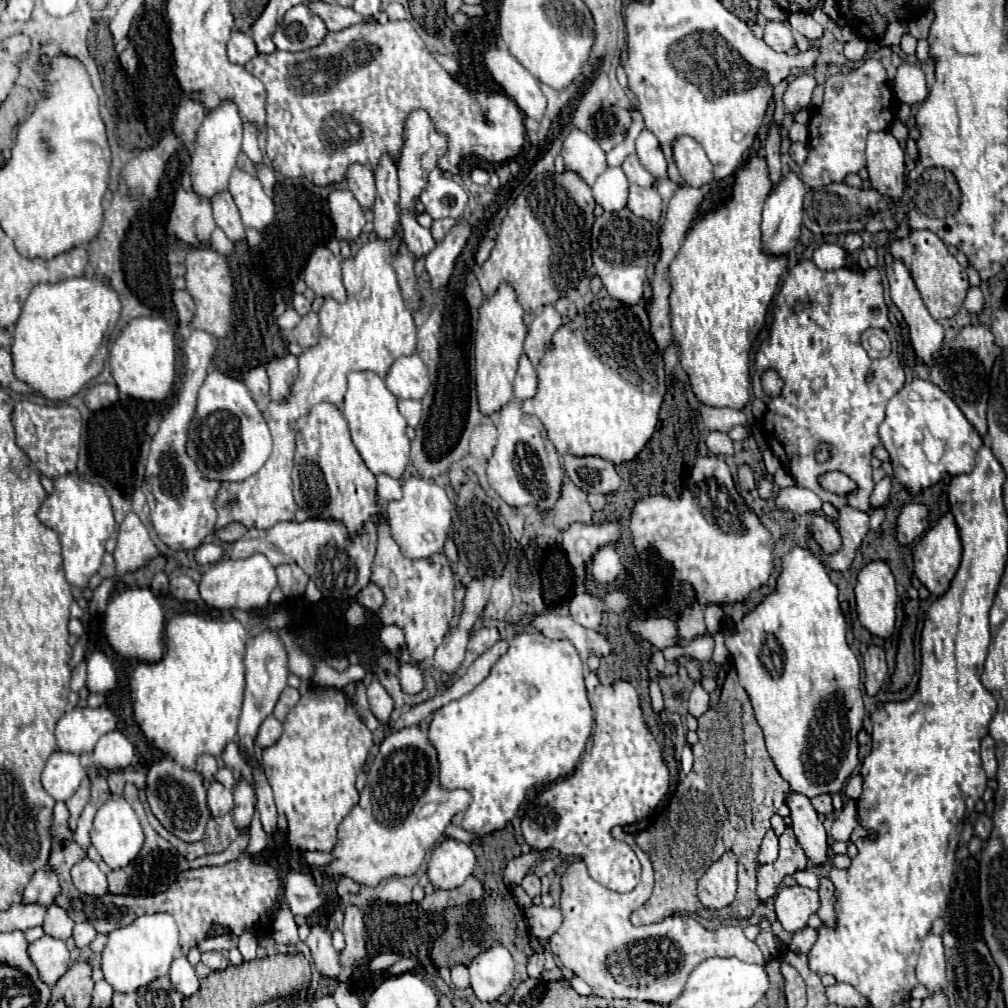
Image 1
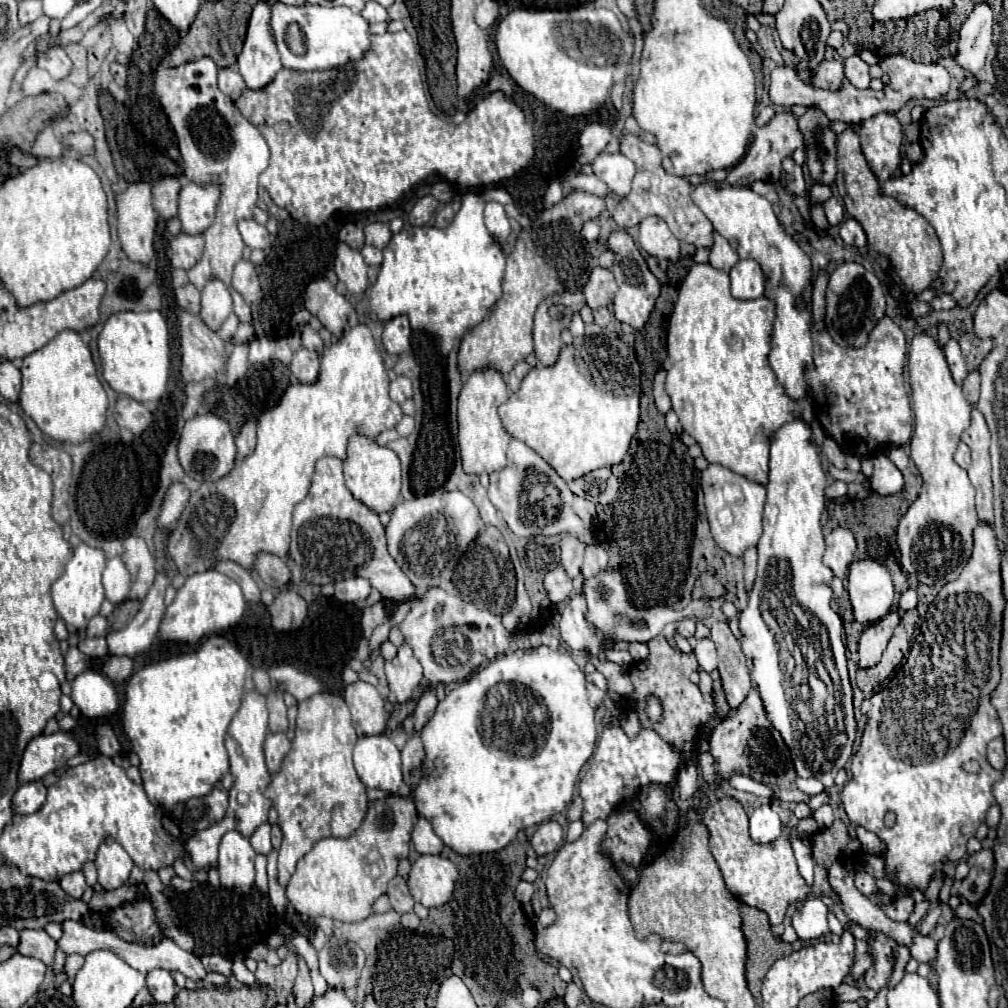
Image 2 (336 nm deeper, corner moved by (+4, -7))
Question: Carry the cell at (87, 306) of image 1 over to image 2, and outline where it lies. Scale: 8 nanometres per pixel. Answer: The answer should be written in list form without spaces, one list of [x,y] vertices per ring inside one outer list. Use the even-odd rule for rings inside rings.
[[[63,330],[49,344],[23,358],[21,374],[23,388],[19,406],[51,440],[83,444],[105,428],[107,394],[97,378],[91,352],[79,332]]]

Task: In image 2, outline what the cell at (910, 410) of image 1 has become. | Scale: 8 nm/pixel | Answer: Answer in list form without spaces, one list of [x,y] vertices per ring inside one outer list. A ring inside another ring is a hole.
[[[959,444],[959,448],[957,448],[957,454],[955,454],[955,462],[961,466],[961,468],[969,468],[971,466],[971,450],[969,450],[969,446],[967,444]]]

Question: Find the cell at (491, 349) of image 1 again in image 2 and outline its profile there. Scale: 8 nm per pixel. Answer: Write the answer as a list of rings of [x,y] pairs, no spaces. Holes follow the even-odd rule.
[[[485,368],[479,372],[469,374],[465,380],[461,394],[459,394],[459,410],[457,410],[457,422],[459,422],[459,450],[461,450],[461,462],[463,470],[467,474],[491,474],[507,466],[507,446],[511,442],[511,436],[507,436],[497,408],[507,400],[507,388],[503,382],[503,376],[495,372],[493,368]]]

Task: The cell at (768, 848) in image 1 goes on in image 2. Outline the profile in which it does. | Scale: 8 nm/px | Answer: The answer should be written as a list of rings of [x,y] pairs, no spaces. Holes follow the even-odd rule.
[[[761,804],[753,810],[753,814],[749,816],[749,832],[751,838],[755,842],[761,844],[769,844],[771,840],[777,840],[783,834],[783,826],[779,816],[773,812],[773,808],[769,804]]]

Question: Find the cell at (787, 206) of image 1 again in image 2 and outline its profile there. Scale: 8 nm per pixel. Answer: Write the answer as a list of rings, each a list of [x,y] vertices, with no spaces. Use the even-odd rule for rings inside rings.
[[[751,258],[739,260],[735,268],[731,268],[731,294],[737,300],[753,300],[761,298],[765,290],[765,276],[759,264]]]

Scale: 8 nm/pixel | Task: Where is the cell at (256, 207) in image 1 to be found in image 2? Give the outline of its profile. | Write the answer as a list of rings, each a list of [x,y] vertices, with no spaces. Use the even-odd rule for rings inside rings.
[[[253,218],[251,220],[241,220],[237,224],[237,228],[239,228],[239,234],[241,234],[245,246],[249,246],[251,250],[255,250],[255,248],[267,250],[271,246],[271,238],[269,238],[267,228],[257,224]]]

